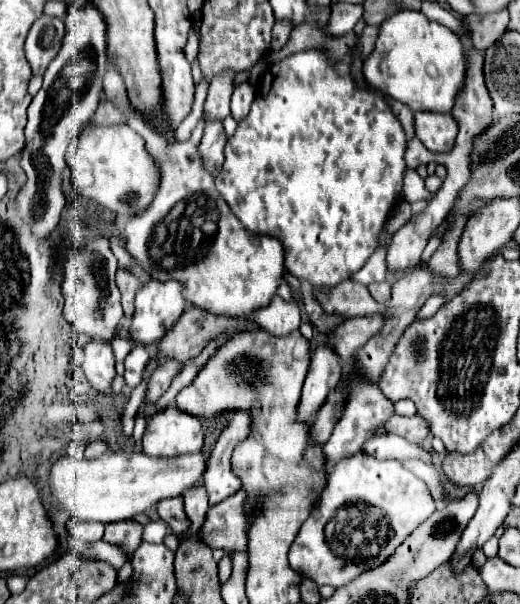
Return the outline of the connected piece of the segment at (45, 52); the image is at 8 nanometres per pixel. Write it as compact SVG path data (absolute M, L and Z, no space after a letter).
M40 16L24 42L24 54L34 74L44 74L50 60L58 54L62 40L66 34L66 24L62 18L56 16Z

